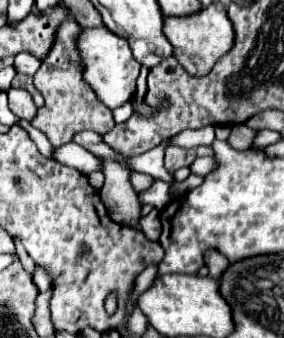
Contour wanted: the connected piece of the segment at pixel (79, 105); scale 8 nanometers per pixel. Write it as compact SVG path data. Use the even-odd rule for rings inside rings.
M74 18L70 20L64 20L54 36L54 44L50 48L50 54L42 60L42 66L40 70L34 74L34 86L42 92L44 96L44 106L38 110L38 116L32 120L32 126L38 128L40 132L46 134L46 138L50 140L50 144L54 148L71 142L74 134L83 130L92 130L92 132L98 132L98 134L106 134L108 130L114 128L114 118L112 118L112 110L106 108L96 96L94 96L94 90L88 88L88 84L82 80L82 74L80 74L80 68L76 66L78 62L78 50L74 48L74 36L80 32L80 26L76 24Z

